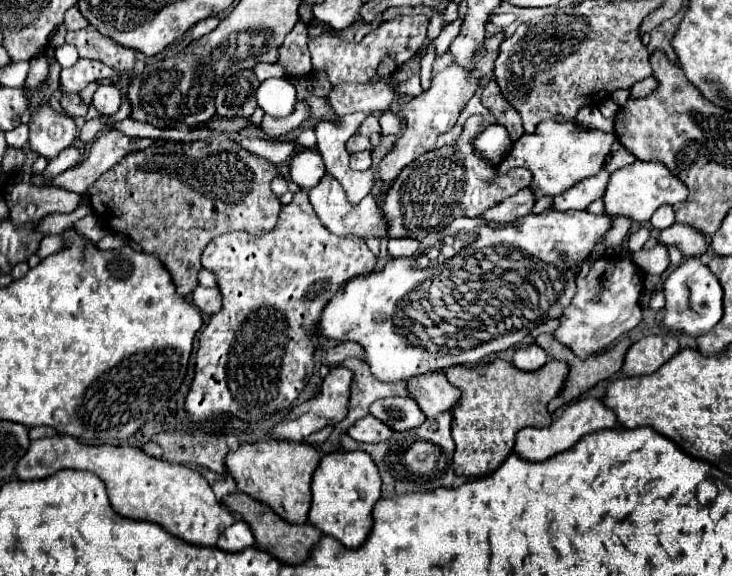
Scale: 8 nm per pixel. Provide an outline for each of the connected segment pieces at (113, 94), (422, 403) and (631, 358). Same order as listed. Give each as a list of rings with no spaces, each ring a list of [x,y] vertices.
[[[113,84],[99,86],[93,94],[93,106],[101,116],[113,116],[121,106],[121,94]]]
[[[429,372],[407,380],[409,396],[413,396],[427,418],[449,412],[461,398],[461,392],[449,384],[445,372]]]
[[[659,334],[659,336],[645,336],[639,342],[631,344],[623,374],[625,376],[643,376],[657,372],[669,358],[673,358],[679,350],[679,342],[671,334]]]

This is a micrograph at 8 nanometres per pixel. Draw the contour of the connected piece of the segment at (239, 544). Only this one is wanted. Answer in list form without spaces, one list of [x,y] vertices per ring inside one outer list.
[[[235,522],[233,526],[229,526],[221,538],[217,540],[217,548],[225,550],[225,552],[239,552],[243,548],[253,546],[253,532],[249,530],[249,526],[245,522]]]

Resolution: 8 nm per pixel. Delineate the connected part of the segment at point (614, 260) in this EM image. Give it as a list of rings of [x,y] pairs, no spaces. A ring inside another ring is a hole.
[[[561,254],[561,258],[565,260],[565,268],[575,274],[577,292],[571,304],[563,310],[559,328],[553,332],[553,338],[573,350],[575,356],[585,360],[599,350],[605,350],[621,334],[633,330],[641,322],[643,312],[639,296],[643,292],[643,276],[629,256],[601,256],[597,260],[589,260],[591,270],[587,276],[581,276],[581,264],[569,260],[565,254]]]

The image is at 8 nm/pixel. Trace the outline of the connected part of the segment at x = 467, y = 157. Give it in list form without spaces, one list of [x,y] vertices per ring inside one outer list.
[[[471,116],[463,128],[463,136],[455,148],[441,148],[415,158],[393,180],[381,198],[381,208],[389,220],[389,238],[417,238],[423,240],[427,232],[445,228],[455,218],[475,218],[487,208],[503,202],[531,184],[531,174],[525,168],[515,168],[507,176],[499,176],[497,168],[477,154],[473,154],[475,130],[479,116]]]

